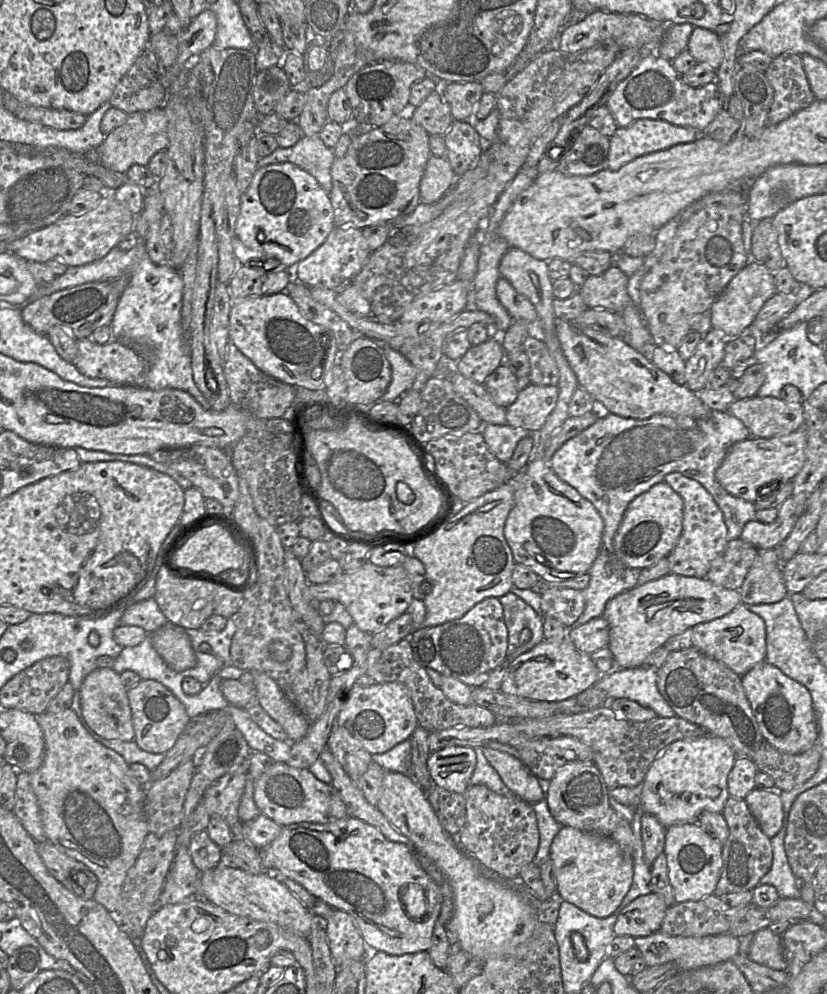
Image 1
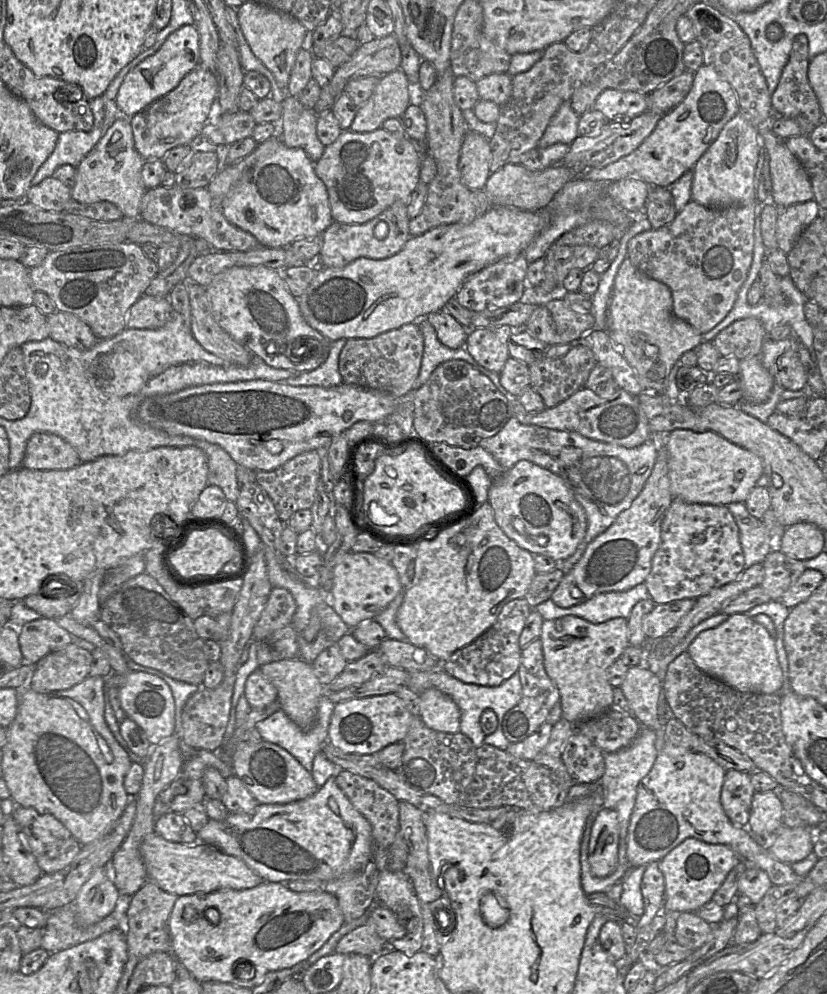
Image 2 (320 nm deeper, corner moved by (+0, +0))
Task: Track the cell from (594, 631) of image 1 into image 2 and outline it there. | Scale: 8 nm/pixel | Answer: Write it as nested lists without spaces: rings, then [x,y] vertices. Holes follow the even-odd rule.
[[[696,599],[675,600],[655,604],[653,610],[643,619],[643,631],[648,640],[657,640],[674,630],[682,617],[694,606]]]

